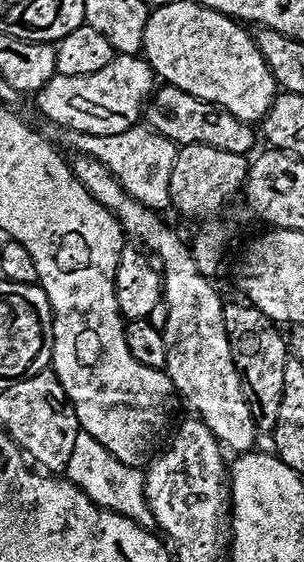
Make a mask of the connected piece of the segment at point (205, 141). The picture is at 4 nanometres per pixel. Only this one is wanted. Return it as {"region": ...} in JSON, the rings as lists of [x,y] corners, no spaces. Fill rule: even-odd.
{"region":[[[163,84],[157,90],[156,101],[162,108],[162,126],[157,126],[157,133],[167,137],[178,147],[183,145],[211,145],[224,151],[232,151],[243,155],[249,154],[249,149],[254,145],[256,129],[249,121],[236,119],[227,109],[218,105],[210,105],[201,101],[190,93],[180,91],[174,85]]]}

